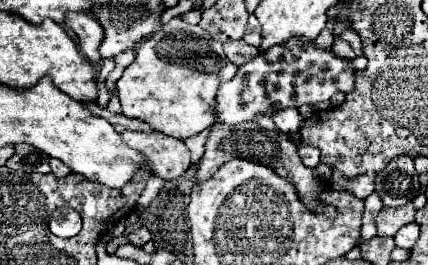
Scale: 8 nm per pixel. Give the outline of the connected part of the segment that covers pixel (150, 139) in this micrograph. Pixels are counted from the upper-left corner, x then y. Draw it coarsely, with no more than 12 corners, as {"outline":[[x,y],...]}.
{"outline":[[124,131],[122,139],[154,163],[154,175],[178,179],[188,147],[164,133]]}

